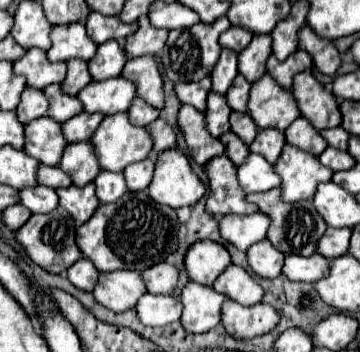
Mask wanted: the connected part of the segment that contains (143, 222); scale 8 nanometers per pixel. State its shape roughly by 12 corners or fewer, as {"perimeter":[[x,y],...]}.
{"perimeter":[[128,191],[76,231],[98,271],[144,271],[178,249],[176,209]]}

